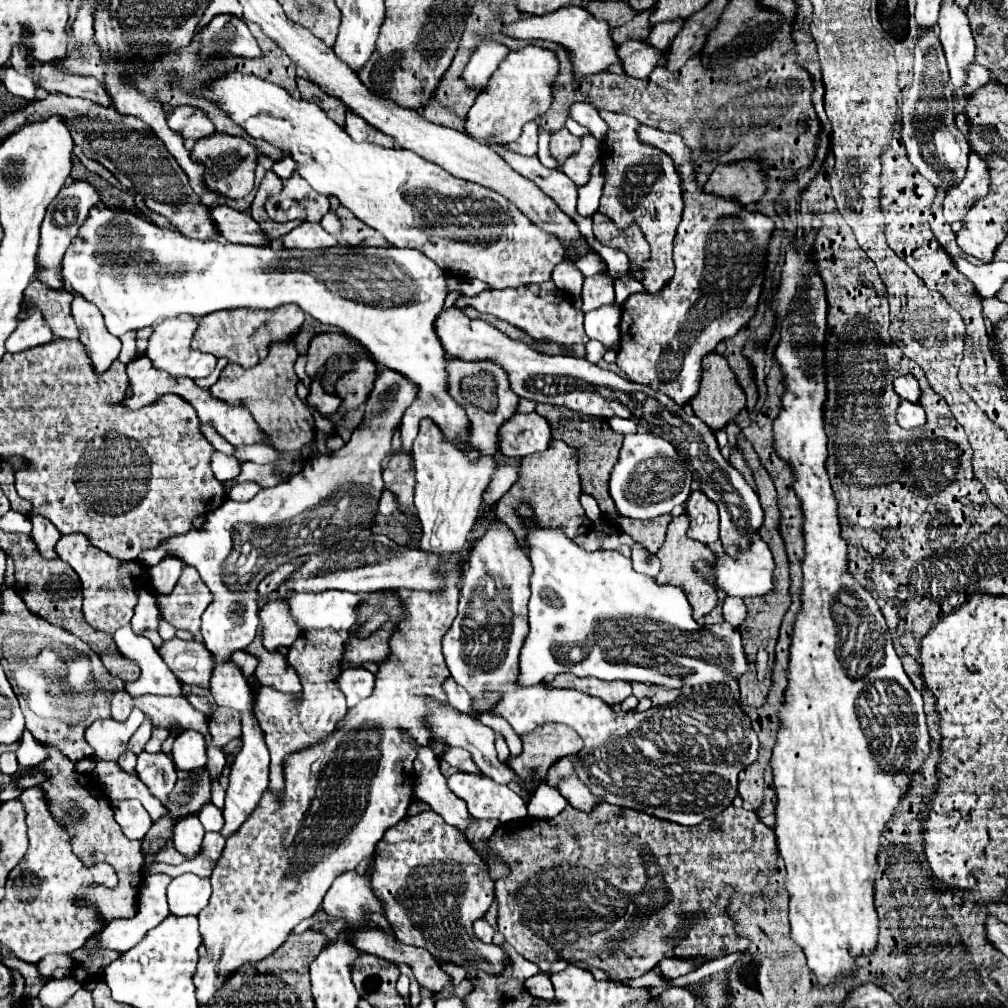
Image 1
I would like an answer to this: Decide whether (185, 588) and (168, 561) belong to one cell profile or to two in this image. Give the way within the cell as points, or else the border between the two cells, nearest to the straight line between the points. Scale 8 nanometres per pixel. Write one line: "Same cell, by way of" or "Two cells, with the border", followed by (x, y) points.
Two cells, with the border (146, 579), (158, 593), (171, 593), (177, 580), (180, 578), (184, 565)

